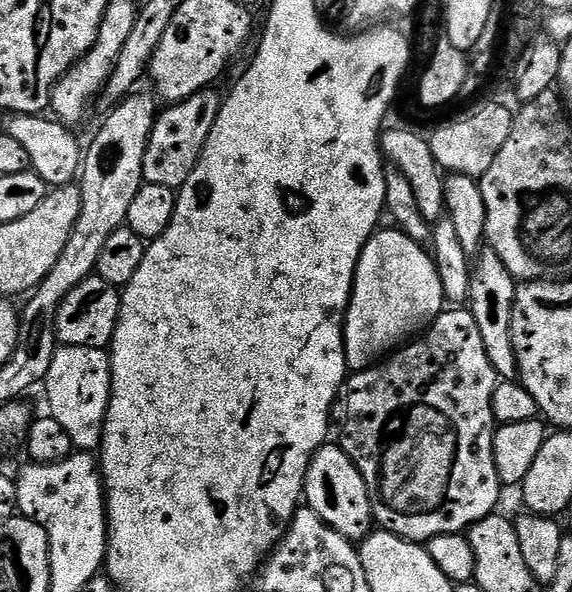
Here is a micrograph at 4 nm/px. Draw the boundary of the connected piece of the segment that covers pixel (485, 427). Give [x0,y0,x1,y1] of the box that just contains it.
[338,309,502,545]

